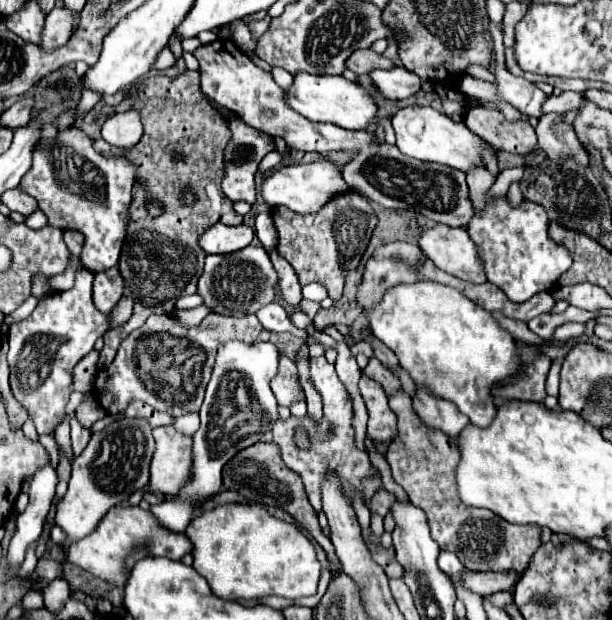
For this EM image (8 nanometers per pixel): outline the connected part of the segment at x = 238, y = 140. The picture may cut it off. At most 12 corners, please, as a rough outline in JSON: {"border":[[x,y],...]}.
{"border":[[229,119],[221,183],[231,201],[255,203],[253,175],[273,137]]}

